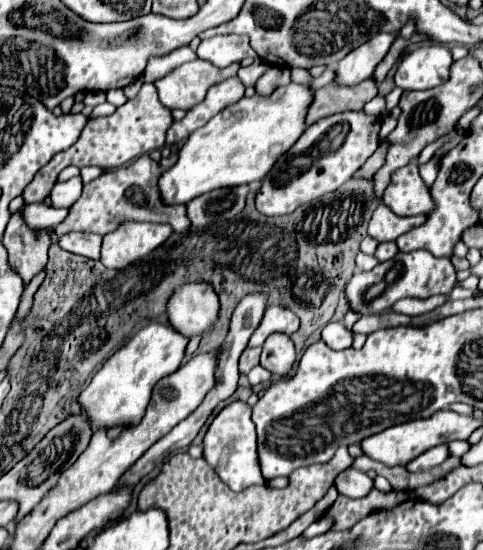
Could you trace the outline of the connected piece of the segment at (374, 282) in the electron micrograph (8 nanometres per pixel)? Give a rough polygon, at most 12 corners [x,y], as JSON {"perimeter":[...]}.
{"perimeter":[[398,252],[346,286],[350,308],[380,314],[400,298],[450,296],[450,258]]}

